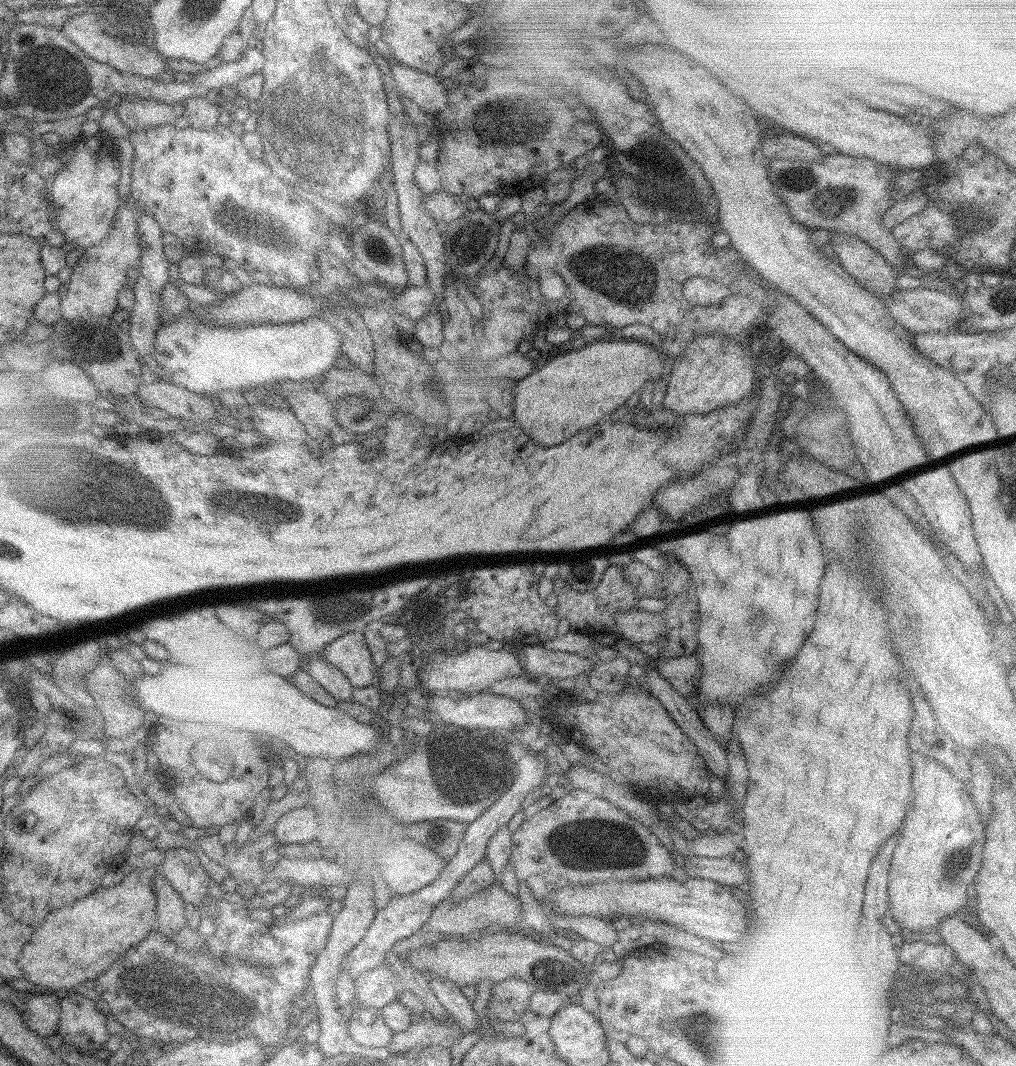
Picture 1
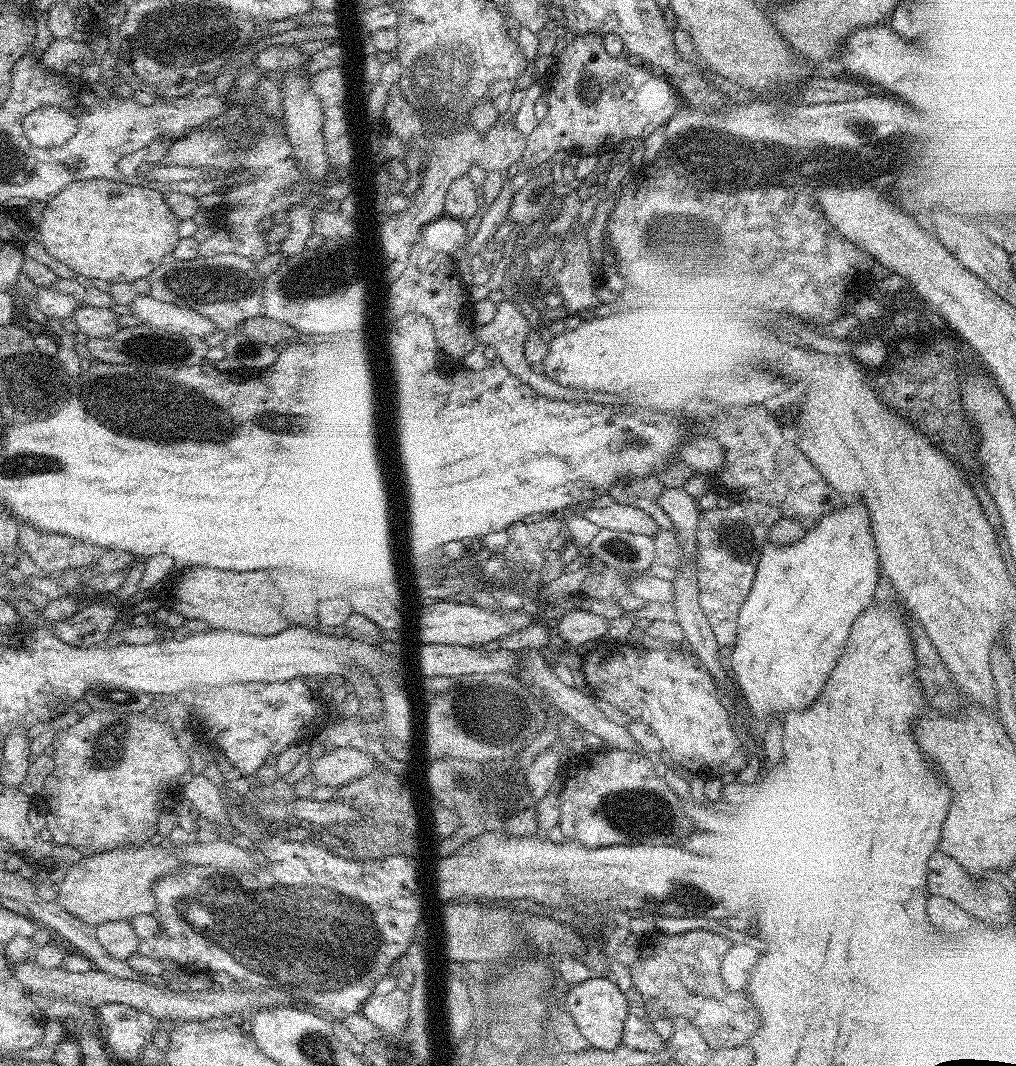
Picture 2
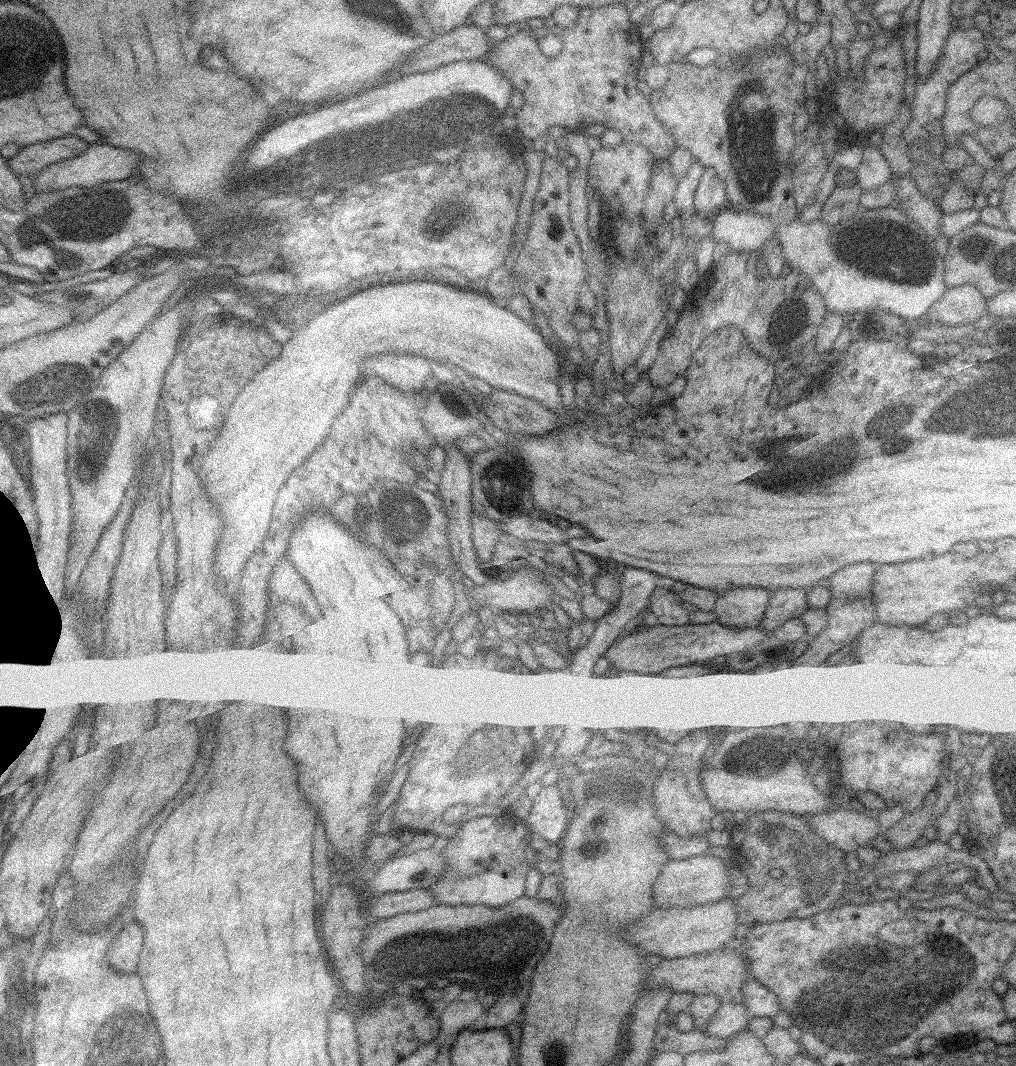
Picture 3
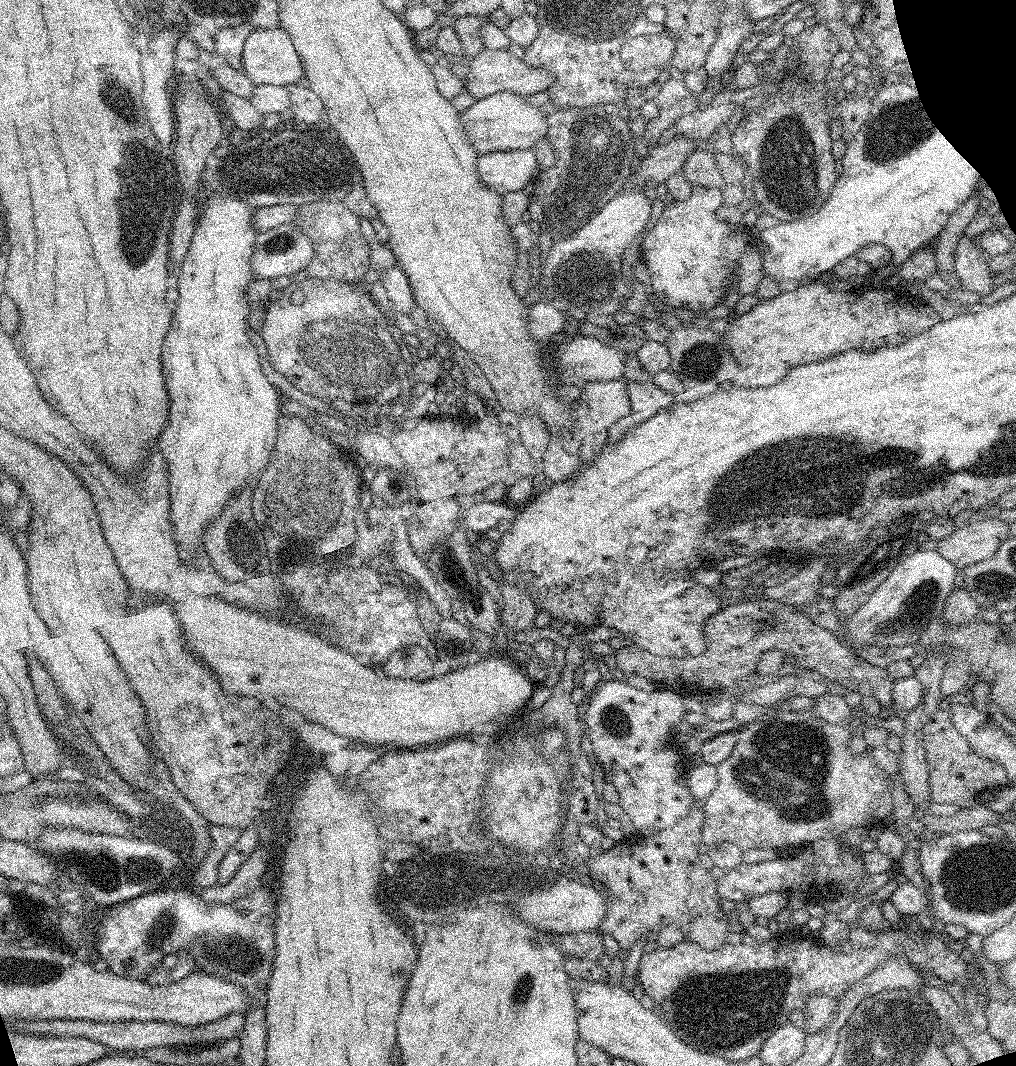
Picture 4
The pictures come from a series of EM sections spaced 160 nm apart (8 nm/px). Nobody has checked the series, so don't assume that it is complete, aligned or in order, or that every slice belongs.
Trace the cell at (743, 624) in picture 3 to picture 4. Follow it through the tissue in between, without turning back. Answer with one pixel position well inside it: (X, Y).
(602, 403)

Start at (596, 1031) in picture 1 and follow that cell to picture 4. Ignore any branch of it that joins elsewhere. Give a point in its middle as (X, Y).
(270, 56)

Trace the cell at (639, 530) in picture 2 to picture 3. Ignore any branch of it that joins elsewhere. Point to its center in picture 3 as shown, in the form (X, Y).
(544, 531)

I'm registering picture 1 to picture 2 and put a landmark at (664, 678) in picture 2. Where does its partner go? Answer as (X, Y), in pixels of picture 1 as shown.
(612, 709)

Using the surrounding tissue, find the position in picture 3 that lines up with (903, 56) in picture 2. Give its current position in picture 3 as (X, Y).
(229, 101)

